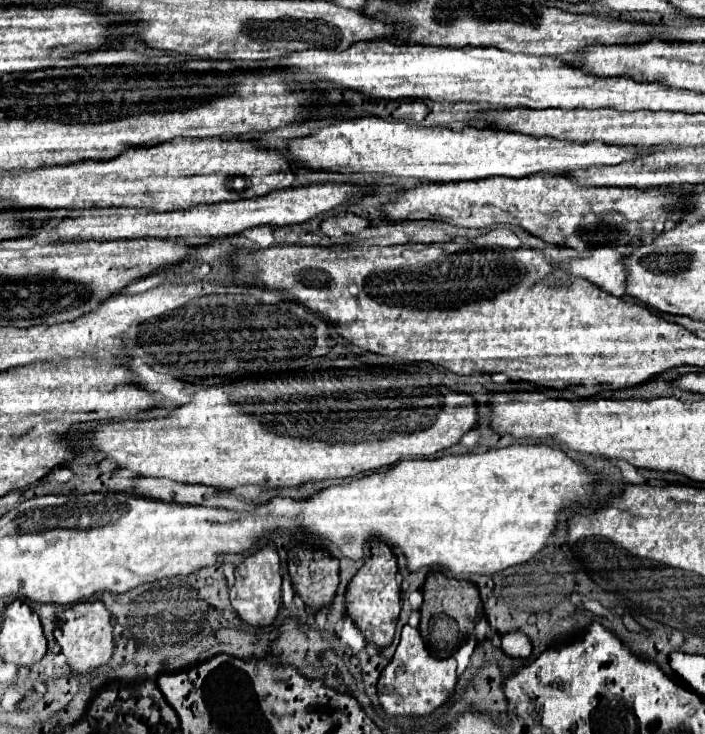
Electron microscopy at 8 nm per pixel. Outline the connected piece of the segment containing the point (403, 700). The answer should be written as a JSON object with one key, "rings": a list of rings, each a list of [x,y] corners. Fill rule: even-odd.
{"rings":[[[411,625],[403,627],[401,643],[391,659],[391,663],[383,669],[379,679],[379,699],[389,715],[427,715],[441,707],[445,699],[455,689],[457,683],[457,661],[451,659],[435,659],[425,647],[425,641],[421,639],[419,631]]]}

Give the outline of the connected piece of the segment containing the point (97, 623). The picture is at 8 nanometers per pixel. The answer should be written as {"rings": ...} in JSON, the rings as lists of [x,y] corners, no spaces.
{"rings":[[[85,601],[77,603],[63,613],[57,615],[55,625],[55,641],[61,645],[71,669],[75,673],[87,673],[103,663],[107,663],[113,655],[113,635],[111,635],[111,613],[105,609],[103,601]]]}

